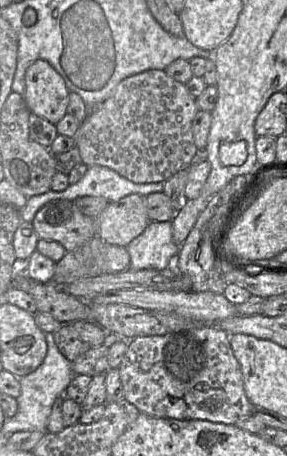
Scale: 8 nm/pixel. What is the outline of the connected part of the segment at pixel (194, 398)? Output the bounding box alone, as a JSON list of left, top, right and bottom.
[118,325,256,425]

